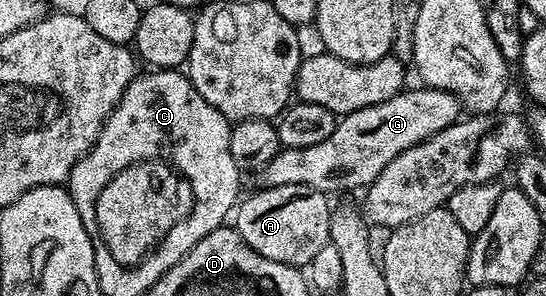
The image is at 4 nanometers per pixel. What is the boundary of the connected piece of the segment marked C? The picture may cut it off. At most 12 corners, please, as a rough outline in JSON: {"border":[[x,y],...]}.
{"border":[[183,71],[133,76],[68,172],[77,208],[167,162],[191,211],[237,207],[230,121]]}

